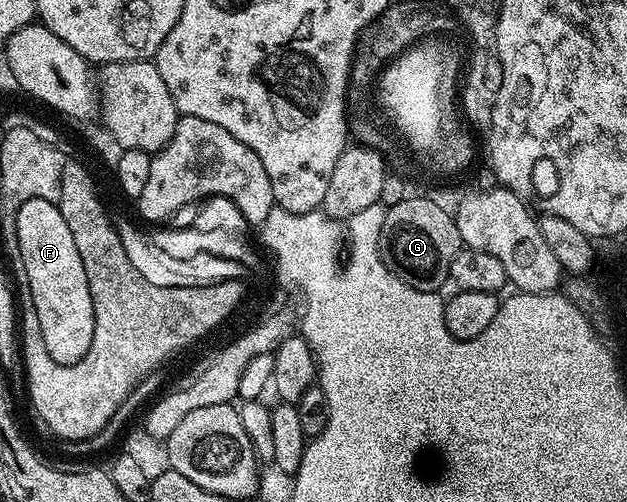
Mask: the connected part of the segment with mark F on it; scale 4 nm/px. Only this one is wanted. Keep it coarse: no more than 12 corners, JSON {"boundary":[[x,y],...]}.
{"boundary":[[53,200],[16,228],[46,353],[82,361],[94,305],[74,236]]}

